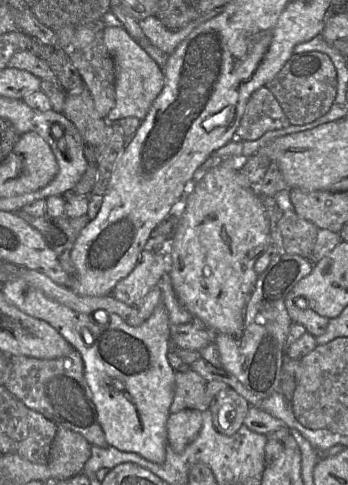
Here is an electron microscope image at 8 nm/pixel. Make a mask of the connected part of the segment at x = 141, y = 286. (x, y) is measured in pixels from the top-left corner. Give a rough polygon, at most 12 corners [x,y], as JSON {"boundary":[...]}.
{"boundary":[[143,249],[112,296],[137,307],[166,272],[167,254]]}

